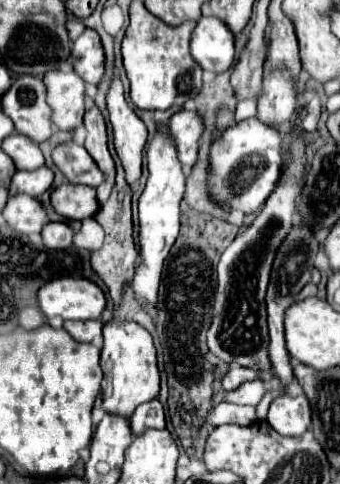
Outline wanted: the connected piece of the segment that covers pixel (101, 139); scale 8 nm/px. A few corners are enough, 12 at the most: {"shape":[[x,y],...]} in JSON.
{"shape":[[87,100],[85,148],[115,184],[115,164],[107,148],[107,122]]}

